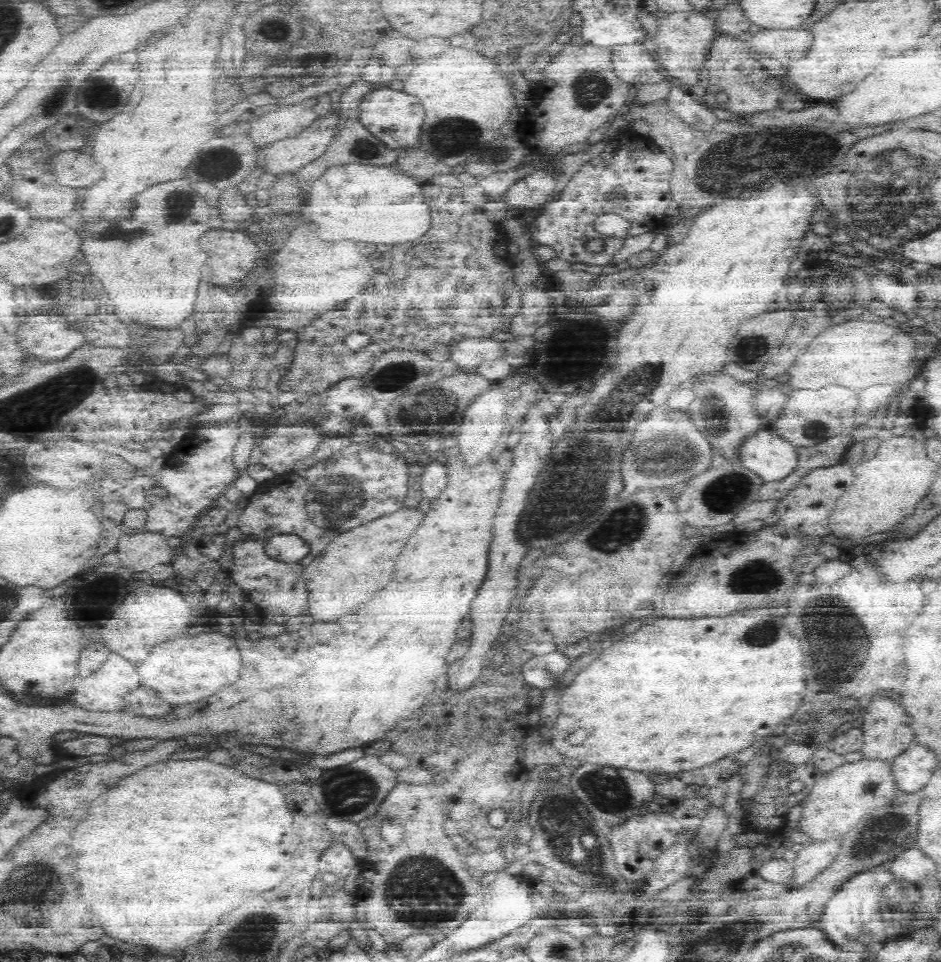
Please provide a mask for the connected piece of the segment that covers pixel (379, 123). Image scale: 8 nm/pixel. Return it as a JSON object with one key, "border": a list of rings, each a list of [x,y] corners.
{"border":[[[374,87],[359,102],[360,122],[390,147],[396,146],[398,148],[398,146],[419,144],[418,135],[420,134],[420,126],[422,126],[422,118],[424,118],[422,104],[416,98],[395,89]]]}

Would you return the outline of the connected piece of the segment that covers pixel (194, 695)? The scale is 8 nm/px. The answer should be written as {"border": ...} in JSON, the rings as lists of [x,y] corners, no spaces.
{"border":[[[204,632],[156,644],[150,650],[148,658],[138,664],[138,674],[142,678],[142,686],[154,690],[164,702],[180,704],[180,702],[196,702],[204,696],[214,694],[220,686],[238,680],[240,668],[242,662],[234,642],[222,634]]]}

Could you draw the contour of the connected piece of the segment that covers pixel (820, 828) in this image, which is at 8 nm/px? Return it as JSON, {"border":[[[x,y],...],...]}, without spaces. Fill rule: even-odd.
{"border":[[[863,758],[858,762],[846,762],[836,766],[814,783],[810,796],[801,804],[803,820],[800,830],[794,831],[792,835],[809,841],[842,836],[856,826],[858,820],[862,820],[866,814],[890,804],[894,792],[896,780],[892,774],[890,760]]]}

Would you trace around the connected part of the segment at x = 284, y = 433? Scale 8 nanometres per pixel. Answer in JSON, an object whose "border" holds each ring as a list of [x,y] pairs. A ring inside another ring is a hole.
{"border":[[[283,422],[261,440],[260,464],[281,475],[291,470],[296,460],[312,454],[318,442],[320,436],[310,426]]]}

